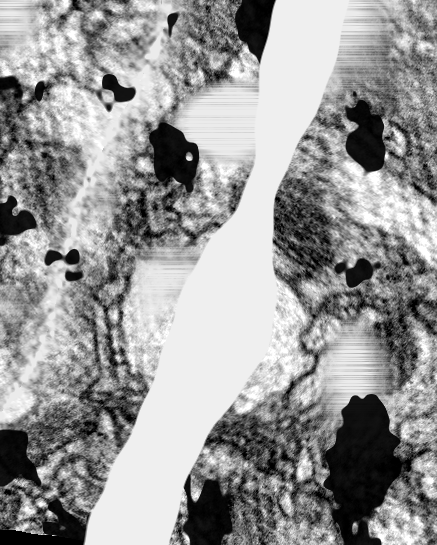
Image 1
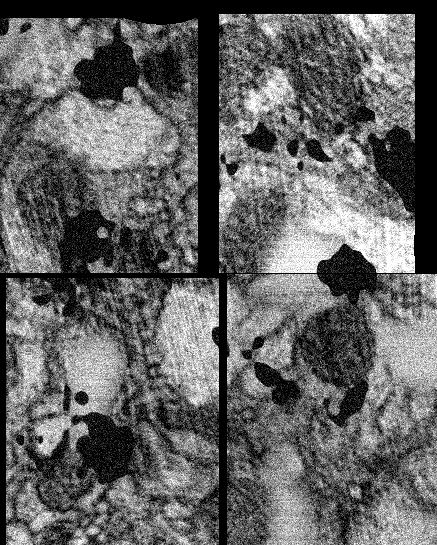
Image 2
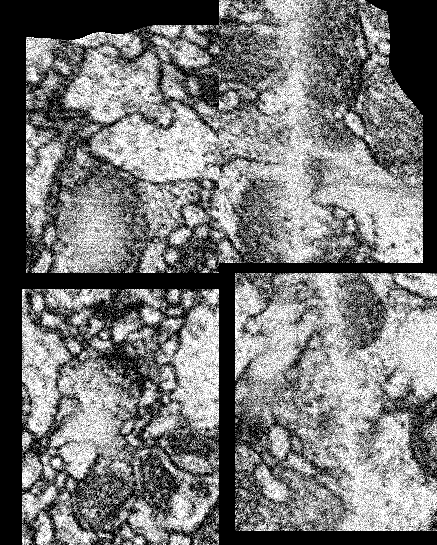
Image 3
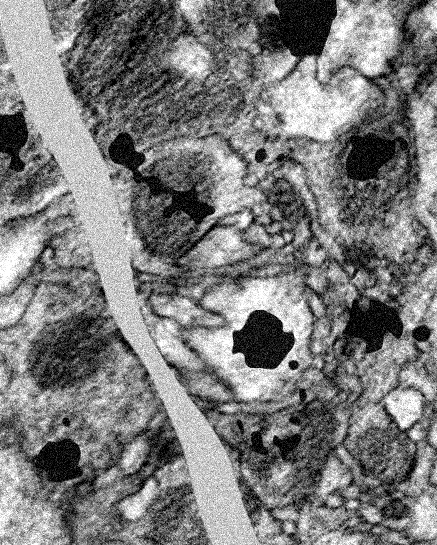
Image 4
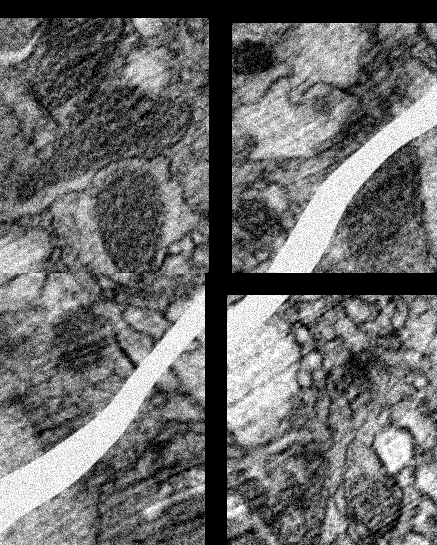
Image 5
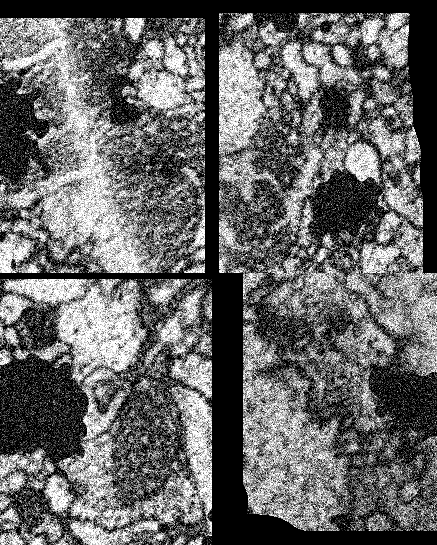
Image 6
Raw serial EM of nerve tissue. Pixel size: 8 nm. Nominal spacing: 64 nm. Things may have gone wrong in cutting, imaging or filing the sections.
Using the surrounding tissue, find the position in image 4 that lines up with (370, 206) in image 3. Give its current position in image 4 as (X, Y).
(29, 236)

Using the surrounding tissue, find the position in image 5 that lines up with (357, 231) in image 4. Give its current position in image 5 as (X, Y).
(363, 266)

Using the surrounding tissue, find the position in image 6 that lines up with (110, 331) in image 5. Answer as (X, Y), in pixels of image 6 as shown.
(365, 304)

